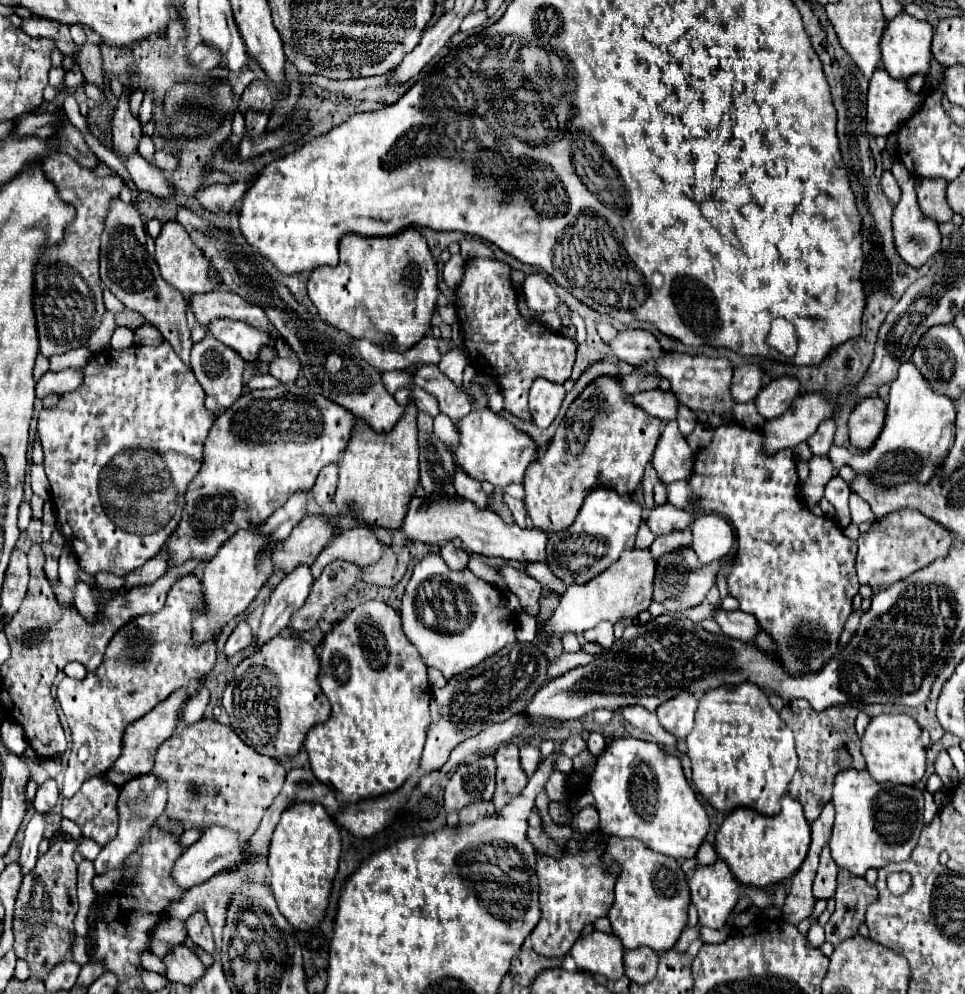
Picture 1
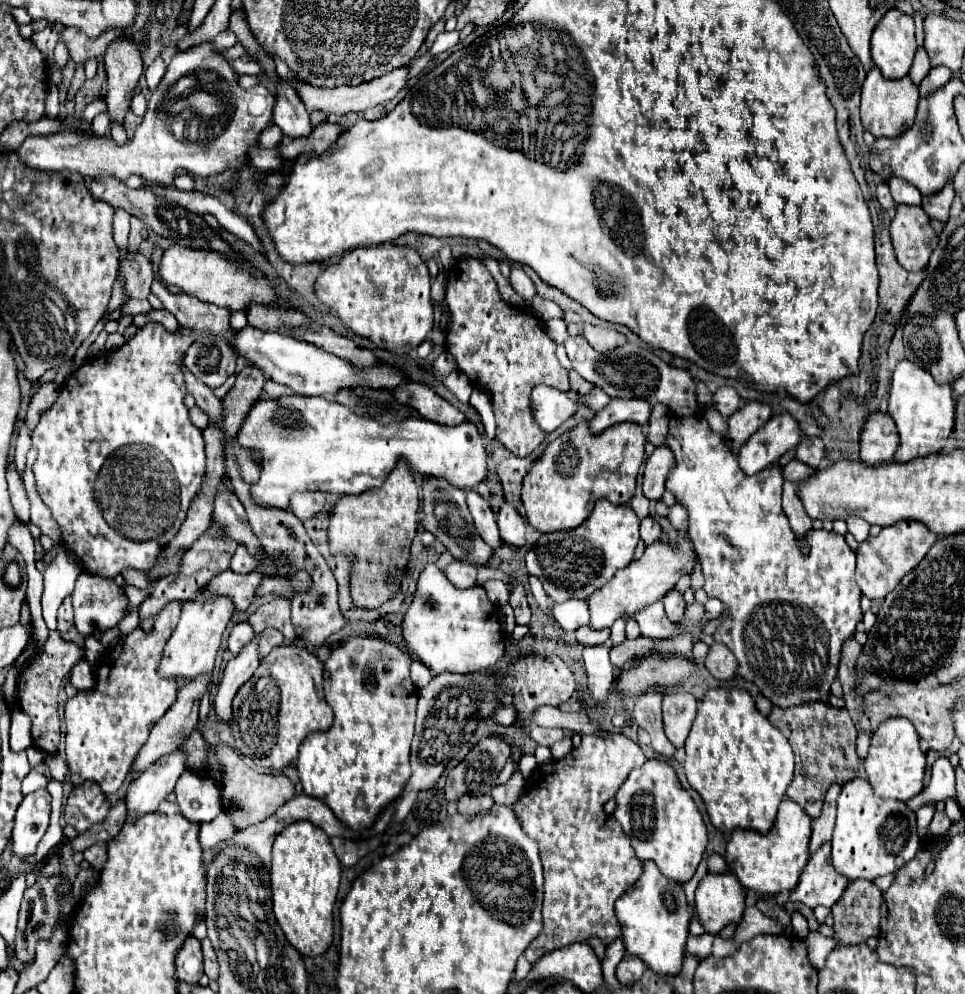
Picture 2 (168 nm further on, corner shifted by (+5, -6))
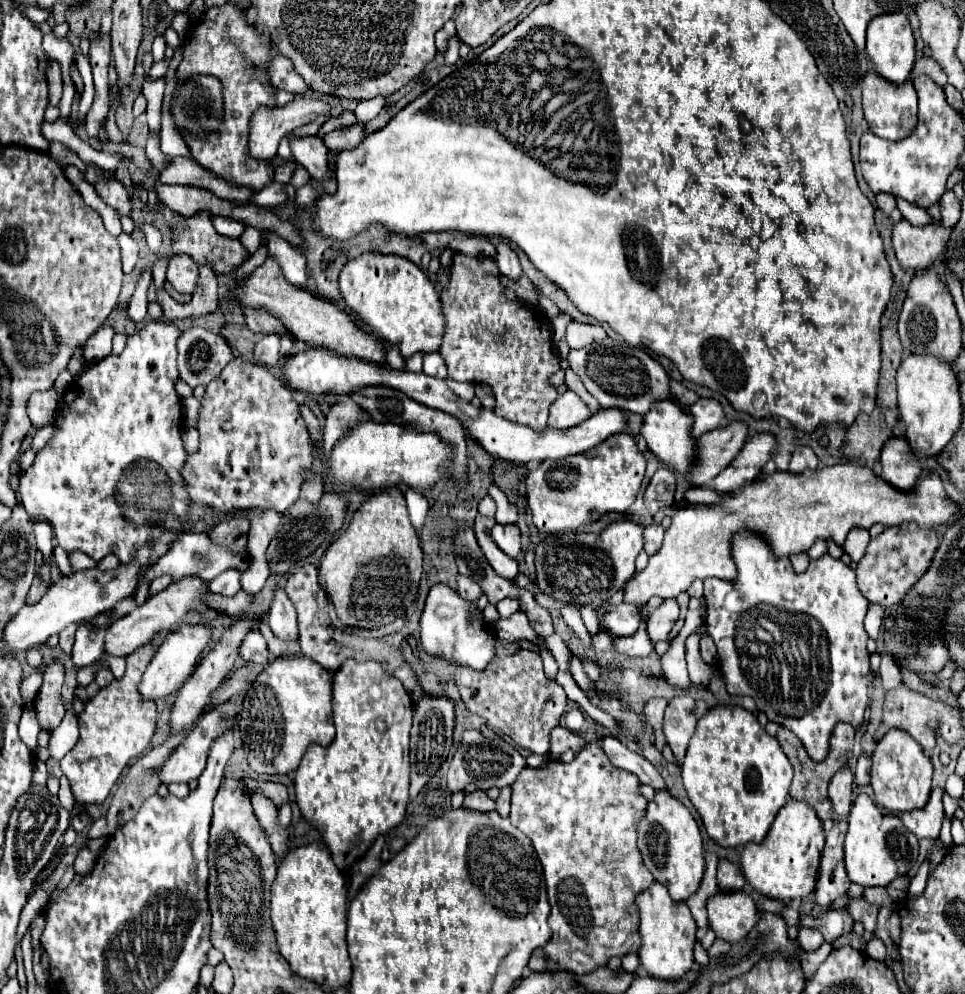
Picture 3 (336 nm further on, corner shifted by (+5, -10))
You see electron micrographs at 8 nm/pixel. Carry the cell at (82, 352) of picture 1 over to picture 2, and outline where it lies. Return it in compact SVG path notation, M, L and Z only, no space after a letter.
M56 382L44 384L44 386L34 394L34 398L32 398L32 402L30 402L30 408L28 408L28 416L26 416L26 426L28 426L30 430L36 428L38 420L40 420L40 414L48 408L50 402L56 400L56 396L58 396L58 384L56 384Z

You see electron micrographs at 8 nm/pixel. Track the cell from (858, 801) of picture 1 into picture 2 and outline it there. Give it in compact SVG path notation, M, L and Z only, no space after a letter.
M852 778L842 784L838 818L832 836L832 864L848 880L874 880L892 874L914 858L918 850L916 814L902 800L884 800L874 794L868 780Z

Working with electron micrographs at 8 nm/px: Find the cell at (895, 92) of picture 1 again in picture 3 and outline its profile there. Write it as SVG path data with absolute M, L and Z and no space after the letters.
M870 70L862 82L862 106L864 106L864 118L870 126L870 130L876 136L886 138L886 140L902 140L902 138L910 136L910 132L918 124L918 118L916 118L918 98L916 98L916 90L910 80L902 82L902 84L892 84L892 82L884 80L878 72Z

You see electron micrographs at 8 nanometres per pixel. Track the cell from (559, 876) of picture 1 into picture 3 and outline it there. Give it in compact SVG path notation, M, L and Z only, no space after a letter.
M590 742L570 764L546 762L540 768L524 766L510 788L510 822L532 840L544 868L550 902L548 924L552 928L552 940L546 948L534 952L528 968L532 972L590 974L596 968L606 966L614 956L622 958L630 952L638 952L642 940L638 932L640 916L636 896L654 884L654 876L644 866L636 846L638 822L648 808L648 800L640 794L638 776L610 764L598 744Z

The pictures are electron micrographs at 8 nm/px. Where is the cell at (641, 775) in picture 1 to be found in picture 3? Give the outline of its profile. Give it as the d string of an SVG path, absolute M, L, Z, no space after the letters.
M656 792L654 800L648 804L648 812L638 826L638 848L644 856L646 868L668 888L674 902L686 902L696 894L704 874L700 828L692 814L670 792Z

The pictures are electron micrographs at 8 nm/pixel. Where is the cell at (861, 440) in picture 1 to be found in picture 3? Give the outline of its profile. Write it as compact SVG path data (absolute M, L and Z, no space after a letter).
M892 438L890 442L886 442L886 448L882 448L880 464L882 478L902 492L910 492L918 484L918 478L922 474L920 462L914 458L908 442L902 438Z

